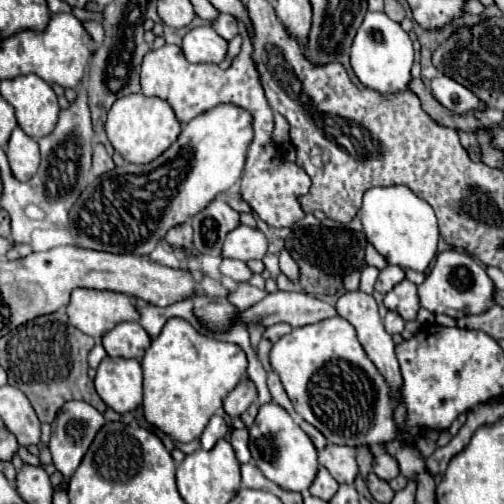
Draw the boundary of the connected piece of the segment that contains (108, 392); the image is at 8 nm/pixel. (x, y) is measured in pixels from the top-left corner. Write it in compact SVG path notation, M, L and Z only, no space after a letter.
M102 359L94 383L100 399L120 415L142 403L142 367L136 359Z

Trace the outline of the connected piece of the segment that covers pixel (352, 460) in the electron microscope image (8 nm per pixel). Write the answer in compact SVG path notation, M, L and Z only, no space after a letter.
M328 443L322 451L318 451L318 461L324 465L330 475L338 483L352 483L358 475L358 465L356 465L356 451L348 445L332 445Z

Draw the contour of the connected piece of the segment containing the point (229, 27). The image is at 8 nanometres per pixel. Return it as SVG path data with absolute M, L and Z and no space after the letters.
M226 13L218 15L218 19L214 23L214 29L226 41L230 41L234 35L238 35L238 23L236 23L236 19L232 15L226 15Z

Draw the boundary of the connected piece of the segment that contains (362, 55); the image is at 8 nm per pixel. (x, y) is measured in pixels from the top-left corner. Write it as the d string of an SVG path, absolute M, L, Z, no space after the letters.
M366 13L350 51L350 63L360 83L380 95L396 95L408 89L414 63L414 47L408 33L386 13Z

